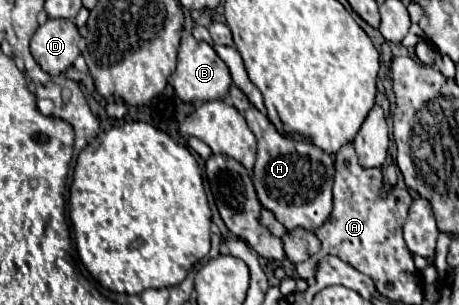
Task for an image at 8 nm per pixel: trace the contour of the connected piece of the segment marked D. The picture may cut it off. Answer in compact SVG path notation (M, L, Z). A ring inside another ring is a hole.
M47 20L31 38L31 54L47 74L57 76L79 56L77 38L79 32L71 20Z

